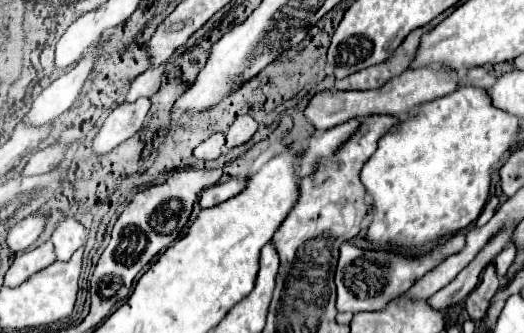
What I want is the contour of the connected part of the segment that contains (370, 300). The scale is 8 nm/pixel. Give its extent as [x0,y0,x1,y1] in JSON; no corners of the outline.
[335,233,465,311]

